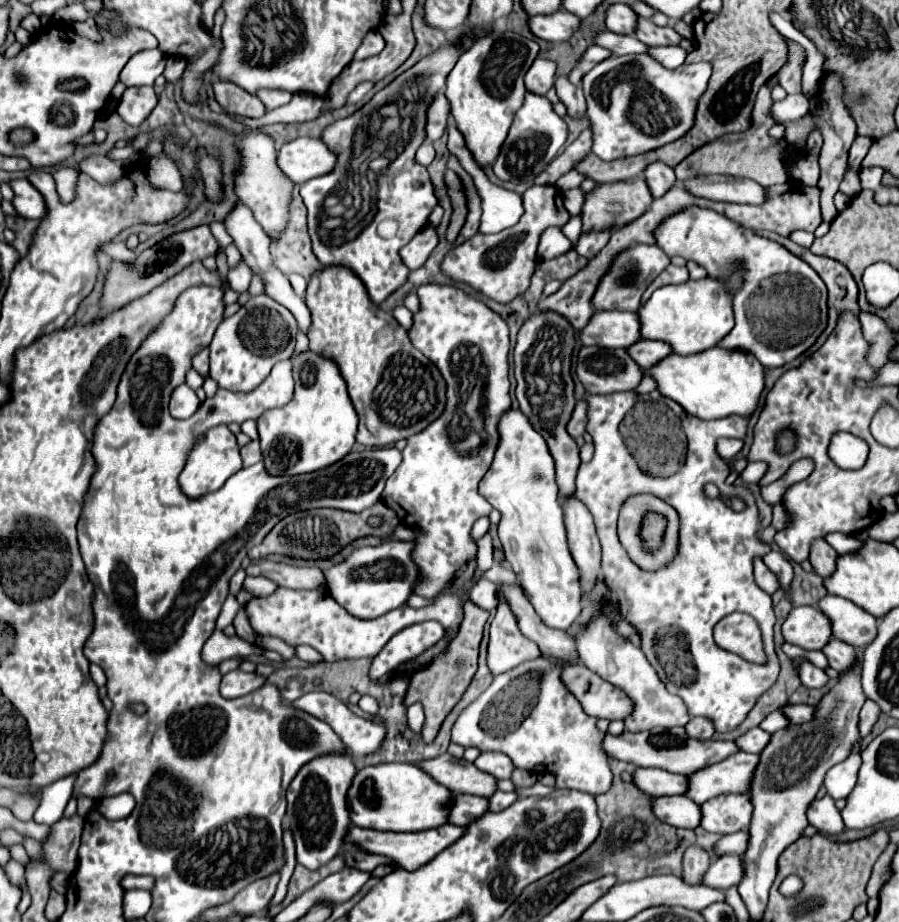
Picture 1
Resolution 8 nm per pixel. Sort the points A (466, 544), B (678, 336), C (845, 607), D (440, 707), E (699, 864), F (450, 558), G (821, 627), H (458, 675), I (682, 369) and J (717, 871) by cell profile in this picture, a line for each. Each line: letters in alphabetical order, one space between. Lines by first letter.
A F
B
C
D H
E
G
I
J

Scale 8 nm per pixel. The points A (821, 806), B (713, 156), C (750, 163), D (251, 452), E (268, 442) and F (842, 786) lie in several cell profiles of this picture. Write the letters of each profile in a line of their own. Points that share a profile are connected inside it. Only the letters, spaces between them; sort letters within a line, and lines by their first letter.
A
B C
D
E
F

